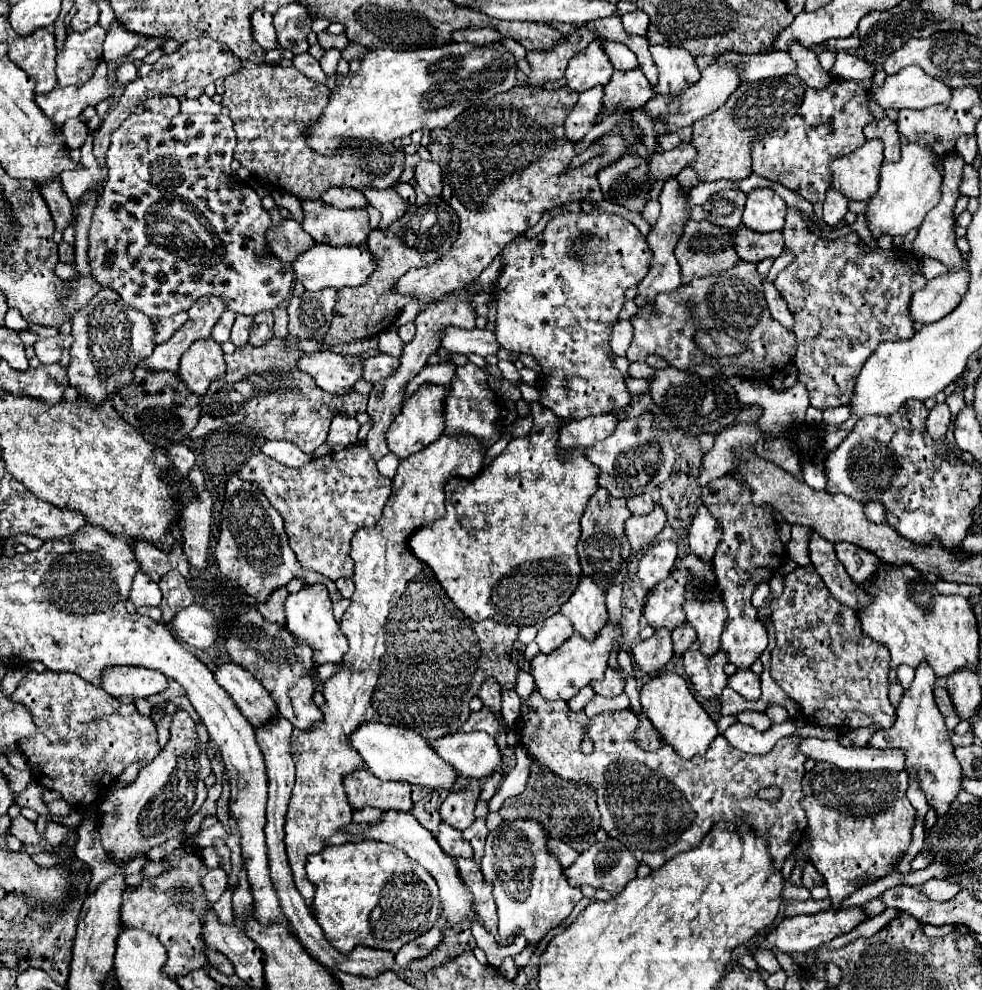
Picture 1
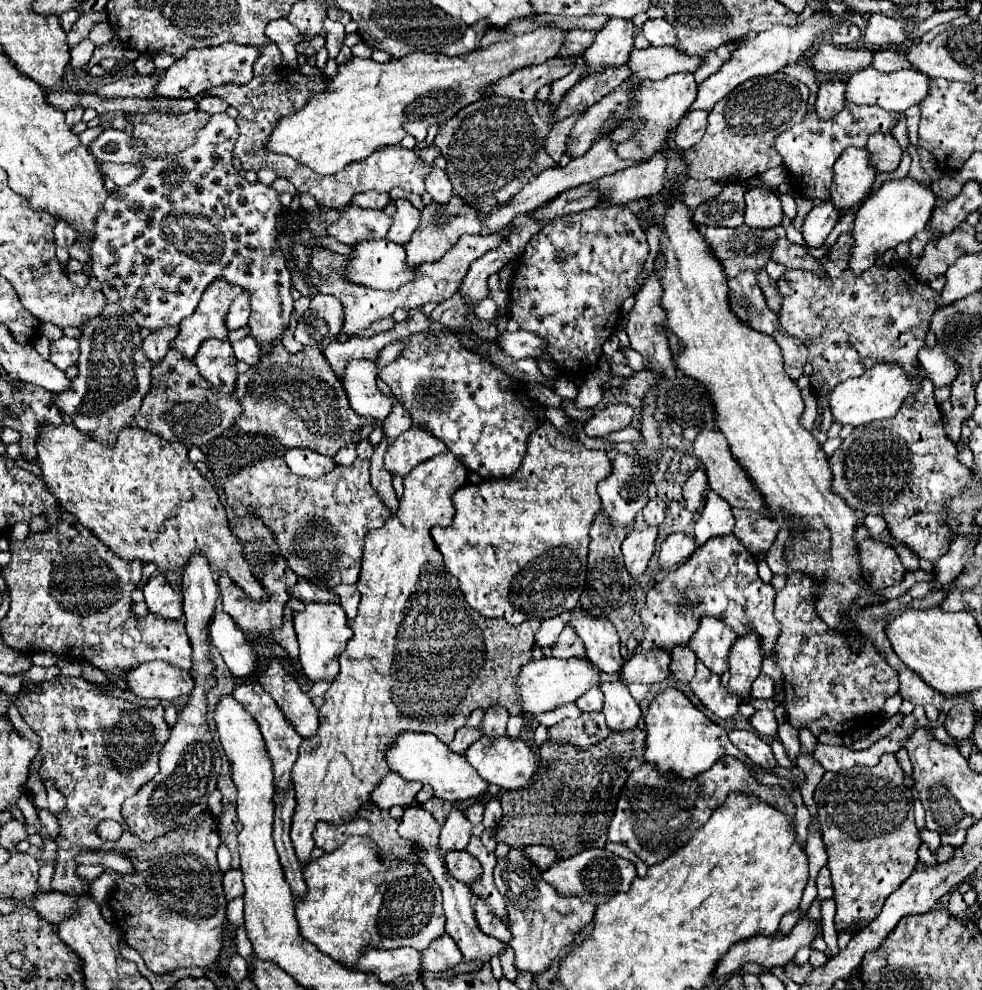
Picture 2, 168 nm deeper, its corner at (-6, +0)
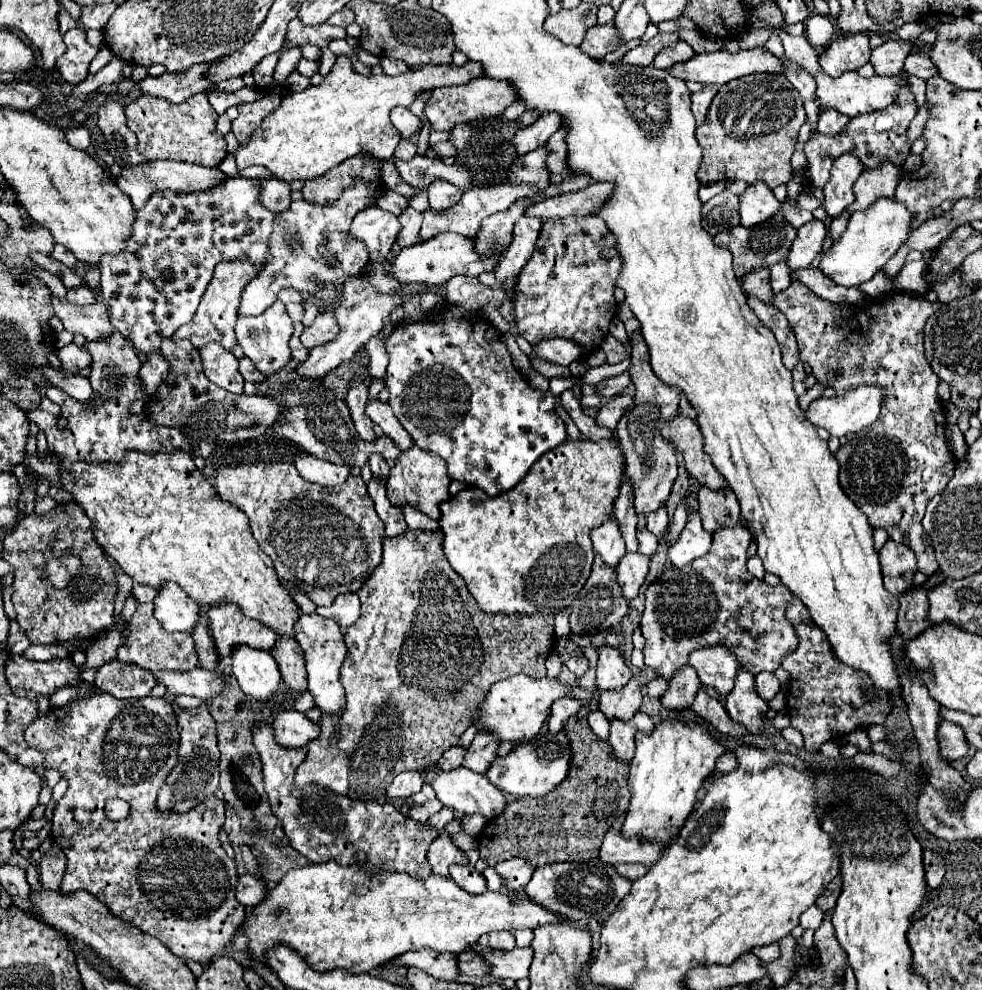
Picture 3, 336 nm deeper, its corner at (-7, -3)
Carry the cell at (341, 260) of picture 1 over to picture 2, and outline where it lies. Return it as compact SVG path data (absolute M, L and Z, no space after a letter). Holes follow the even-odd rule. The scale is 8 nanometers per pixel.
M379 239L379 241L363 241L359 245L353 247L353 257L347 259L347 277L353 281L353 283L359 283L359 285L365 285L365 287L371 287L371 289L397 289L401 285L405 285L407 281L413 279L413 271L417 269L409 269L405 265L405 249L403 245L399 243L393 243L389 239Z

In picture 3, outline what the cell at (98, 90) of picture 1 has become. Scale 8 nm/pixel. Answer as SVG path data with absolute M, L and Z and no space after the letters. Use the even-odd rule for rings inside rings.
M198 64L198 66L190 66L184 72L164 72L162 76L154 78L154 76L146 76L144 80L138 82L138 86L142 88L144 96L156 96L156 98L164 98L172 104L180 104L184 100L188 100L190 96L198 94L198 92L206 92L208 88L212 88L214 84L206 84L206 80L202 80L202 68L206 68L206 64Z

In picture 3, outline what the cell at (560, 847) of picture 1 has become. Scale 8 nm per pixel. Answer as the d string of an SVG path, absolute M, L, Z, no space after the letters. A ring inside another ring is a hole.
M519 857L498 862L494 868L506 880L506 884L512 890L522 890L524 884L530 881L534 872L534 868L530 866L530 862L526 862L526 860Z

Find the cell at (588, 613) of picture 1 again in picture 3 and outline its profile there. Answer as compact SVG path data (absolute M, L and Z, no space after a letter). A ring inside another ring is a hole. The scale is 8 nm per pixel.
M598 646L598 664L596 664L596 686L600 690L622 688L632 672L624 662L624 656L614 646Z

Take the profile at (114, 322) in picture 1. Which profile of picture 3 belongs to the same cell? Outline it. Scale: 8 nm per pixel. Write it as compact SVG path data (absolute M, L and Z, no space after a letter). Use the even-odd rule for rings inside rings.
M114 332L108 338L86 342L84 348L92 356L90 384L94 388L94 400L78 402L54 386L46 390L46 396L62 408L62 416L68 420L66 432L58 432L56 416L44 410L34 410L32 414L28 414L30 422L36 422L38 428L46 432L50 452L74 460L94 460L94 454L98 454L98 460L106 460L106 462L122 462L124 452L128 450L140 450L140 452L188 450L190 452L190 444L178 432L178 428L168 428L168 426L156 428L146 420L144 414L130 412L130 406L136 400L146 398L144 394L146 388L138 378L142 362L138 360L136 350L126 336Z

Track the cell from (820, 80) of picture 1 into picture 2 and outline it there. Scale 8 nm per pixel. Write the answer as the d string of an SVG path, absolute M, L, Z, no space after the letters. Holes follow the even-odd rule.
M821 81L819 83L819 93L817 93L817 115L825 121L825 119L833 119L843 107L845 107L845 83L843 81Z

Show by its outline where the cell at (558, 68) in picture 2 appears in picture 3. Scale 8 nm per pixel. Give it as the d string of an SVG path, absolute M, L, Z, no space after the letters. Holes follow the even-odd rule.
M482 76L480 80L474 80L464 86L450 86L450 88L438 88L432 92L432 96L426 102L426 118L432 124L432 130L452 130L460 122L476 120L478 116L500 116L510 104L518 100L516 86L508 80L494 80L488 76Z

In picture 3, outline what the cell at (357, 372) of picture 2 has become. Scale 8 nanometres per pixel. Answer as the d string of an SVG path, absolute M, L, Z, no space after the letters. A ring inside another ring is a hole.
M378 398L368 400L368 404L366 404L366 416L368 416L374 424L378 424L378 426L384 430L384 434L390 436L390 438L400 446L400 450L406 450L406 448L412 446L412 440L410 440L408 432L404 430L404 426L402 426L402 424L398 422L398 418L394 416L390 404L380 402Z

